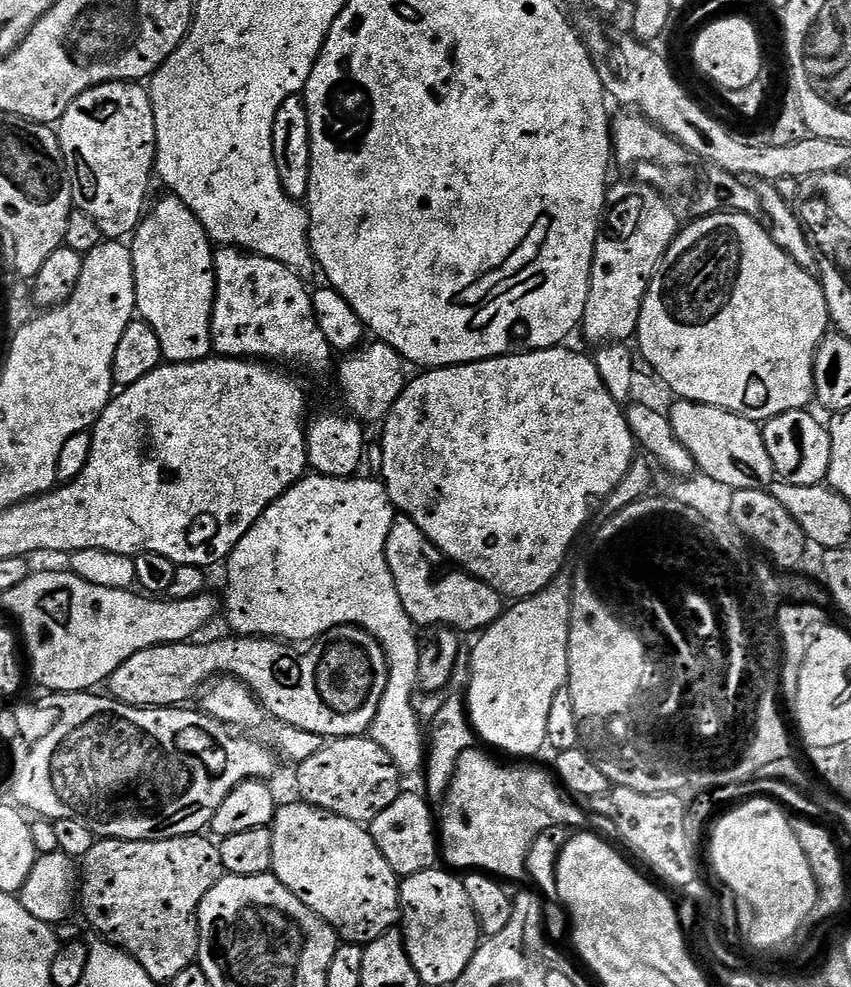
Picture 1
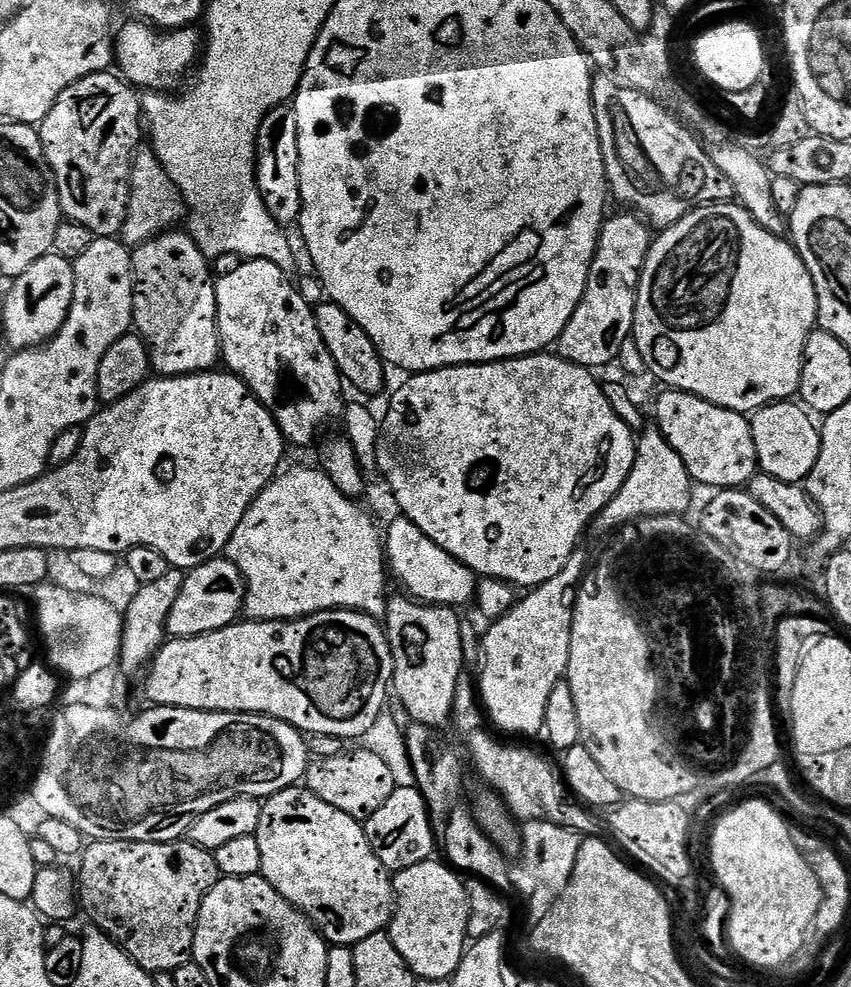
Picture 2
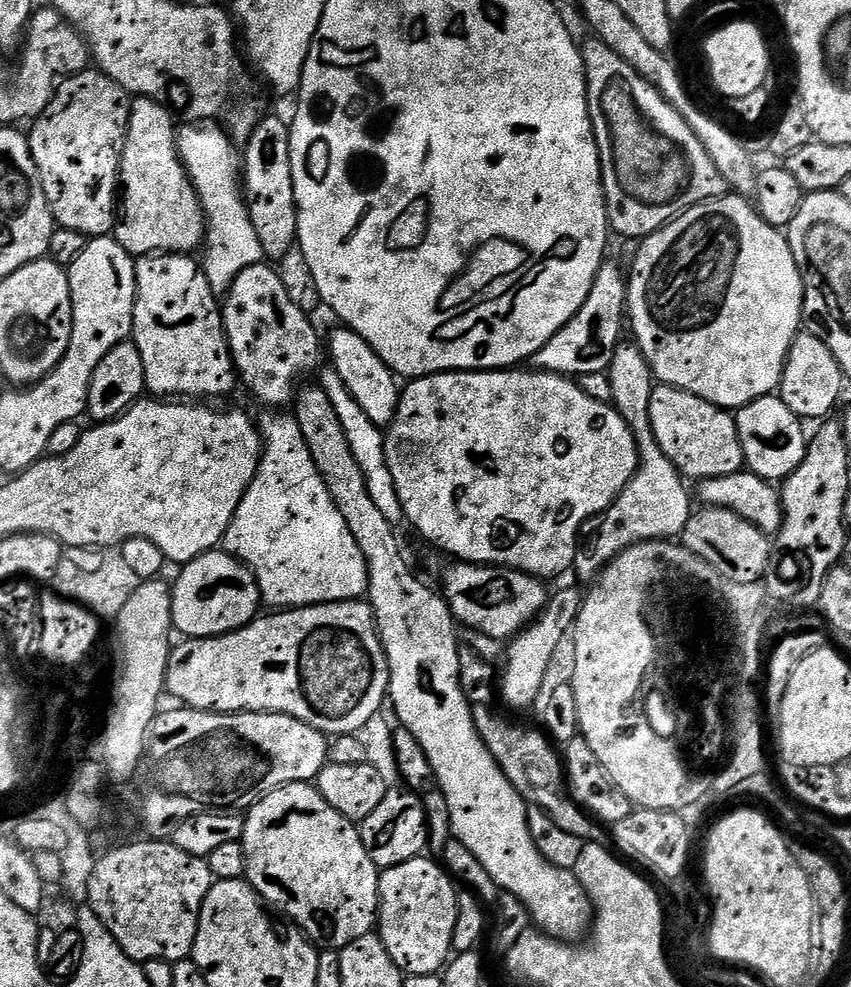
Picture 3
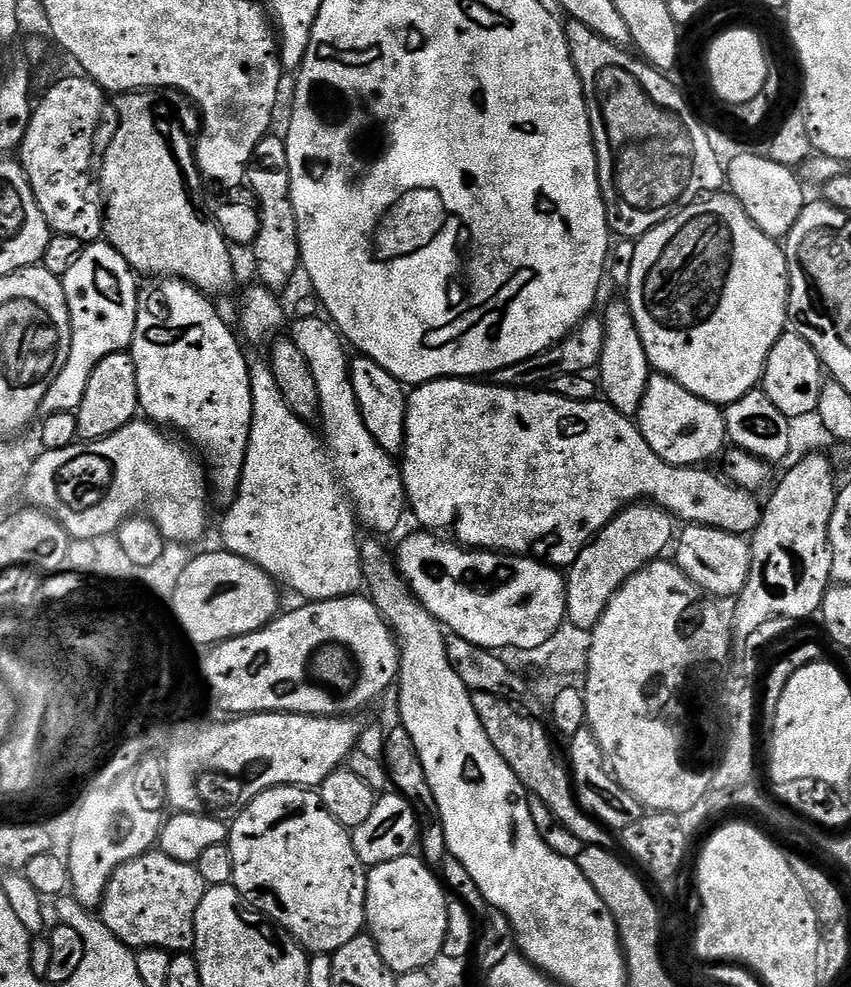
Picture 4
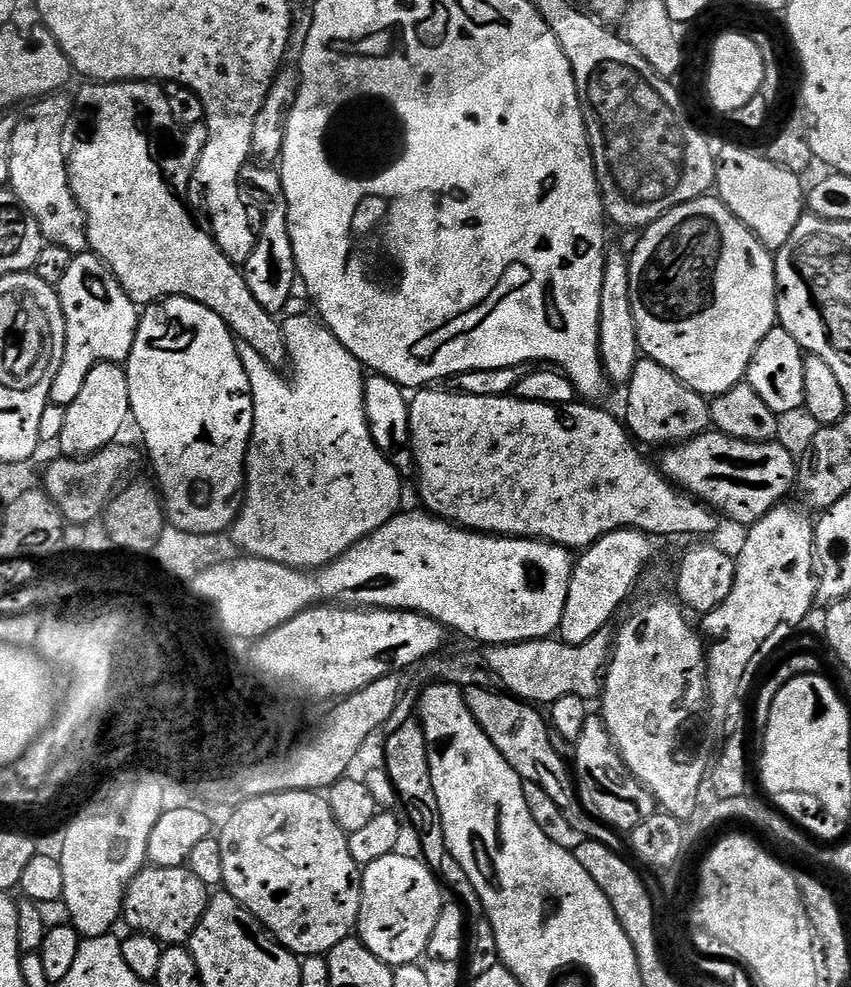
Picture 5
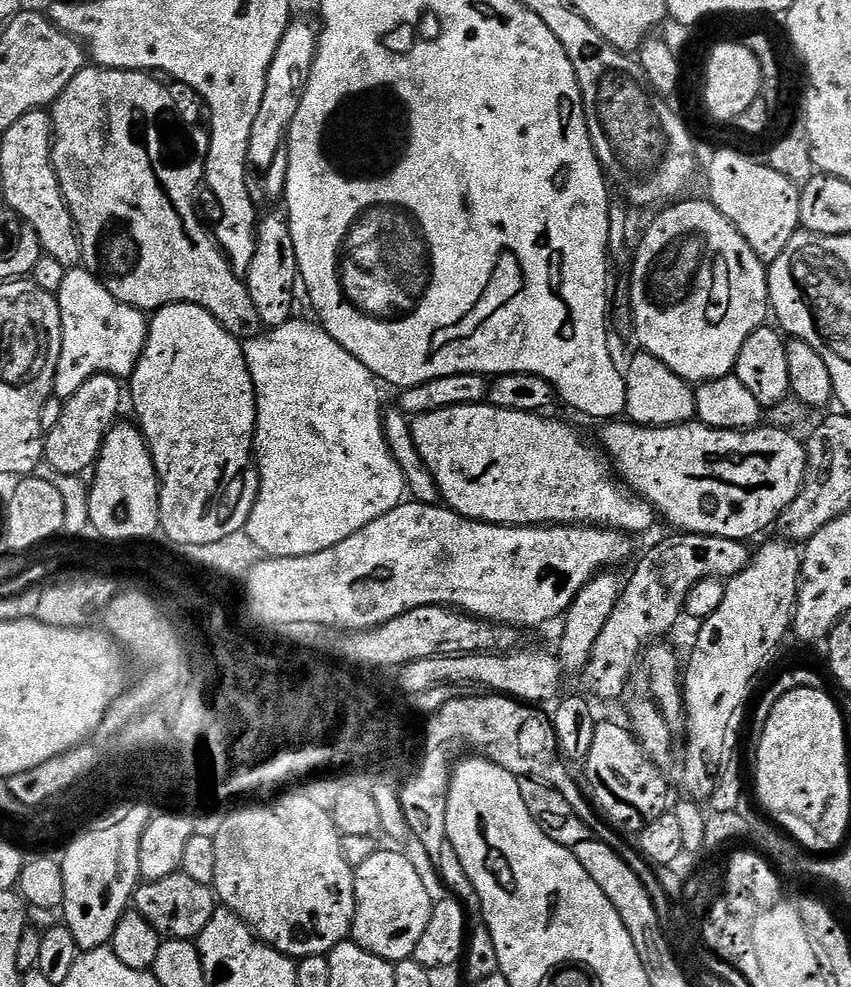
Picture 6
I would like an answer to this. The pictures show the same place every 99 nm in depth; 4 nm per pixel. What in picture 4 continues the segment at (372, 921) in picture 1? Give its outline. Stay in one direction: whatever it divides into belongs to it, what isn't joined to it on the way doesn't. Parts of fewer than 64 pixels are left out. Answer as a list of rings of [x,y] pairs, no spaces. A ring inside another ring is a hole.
[[[285,786],[282,788],[267,788],[259,792],[246,807],[241,808],[238,815],[231,821],[226,841],[230,850],[230,858],[234,858],[234,874],[232,883],[236,885],[245,900],[257,913],[263,914],[269,921],[275,922],[283,931],[296,939],[301,948],[312,954],[331,954],[337,952],[350,938],[361,935],[365,931],[368,915],[366,914],[366,886],[368,873],[363,862],[354,850],[354,842],[349,829],[344,828],[322,806],[319,791],[303,786]]]

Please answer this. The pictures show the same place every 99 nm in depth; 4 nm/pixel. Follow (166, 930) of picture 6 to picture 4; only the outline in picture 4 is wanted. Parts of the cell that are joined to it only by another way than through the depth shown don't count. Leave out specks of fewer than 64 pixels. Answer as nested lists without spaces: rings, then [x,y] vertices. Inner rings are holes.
[[[159,850],[144,852],[138,858],[118,866],[108,883],[104,903],[98,909],[100,921],[128,948],[161,948],[173,954],[188,954],[196,946],[196,915],[206,885],[195,864],[178,862]]]

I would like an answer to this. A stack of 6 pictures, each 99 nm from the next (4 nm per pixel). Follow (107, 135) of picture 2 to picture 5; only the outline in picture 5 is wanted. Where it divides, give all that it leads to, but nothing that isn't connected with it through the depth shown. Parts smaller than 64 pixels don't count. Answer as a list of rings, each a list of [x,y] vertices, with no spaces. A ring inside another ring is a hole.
[[[53,94],[27,105],[28,113],[16,121],[14,138],[10,142],[10,178],[8,184],[13,194],[20,199],[20,205],[38,222],[40,233],[47,243],[63,246],[74,254],[84,254],[89,251],[88,227],[84,212],[72,193],[68,177],[68,158],[64,148],[64,131],[68,128],[68,119],[72,116],[72,104],[64,94]]]

